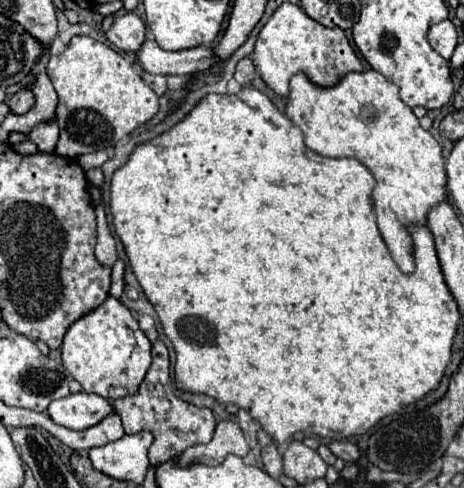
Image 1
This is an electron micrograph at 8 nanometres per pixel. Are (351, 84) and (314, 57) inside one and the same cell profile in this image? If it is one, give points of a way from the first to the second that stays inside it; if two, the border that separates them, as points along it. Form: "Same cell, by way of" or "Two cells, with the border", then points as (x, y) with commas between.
Two cells, with the border (285, 100), (290, 94), (290, 79), (298, 73), (304, 73), (318, 87), (330, 88), (337, 85), (340, 79), (348, 73), (365, 70)

